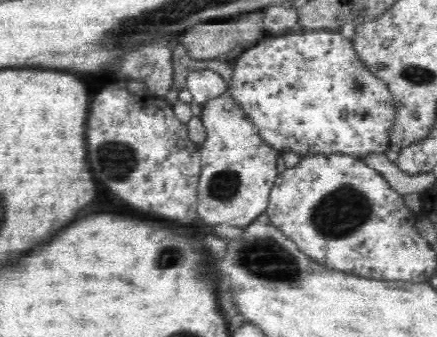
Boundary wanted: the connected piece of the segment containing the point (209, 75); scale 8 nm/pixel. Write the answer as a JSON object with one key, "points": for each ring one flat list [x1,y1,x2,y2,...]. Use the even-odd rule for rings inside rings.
{"points":[[209,69,192,72,187,76,186,86,193,95,193,101,200,105,228,90,228,84,223,78]]}

